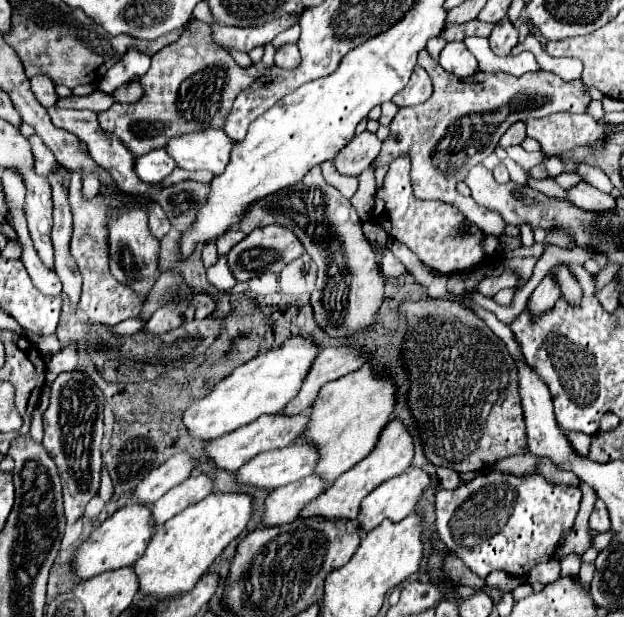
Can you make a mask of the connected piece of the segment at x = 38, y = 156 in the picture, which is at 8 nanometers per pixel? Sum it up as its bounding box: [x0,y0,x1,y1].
[28,135,70,187]

